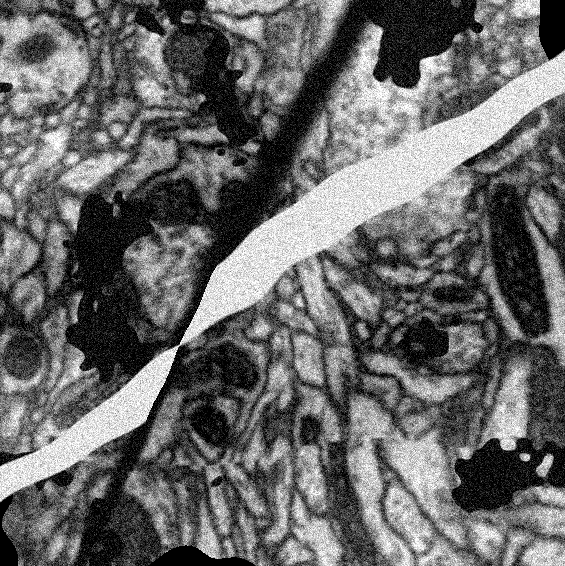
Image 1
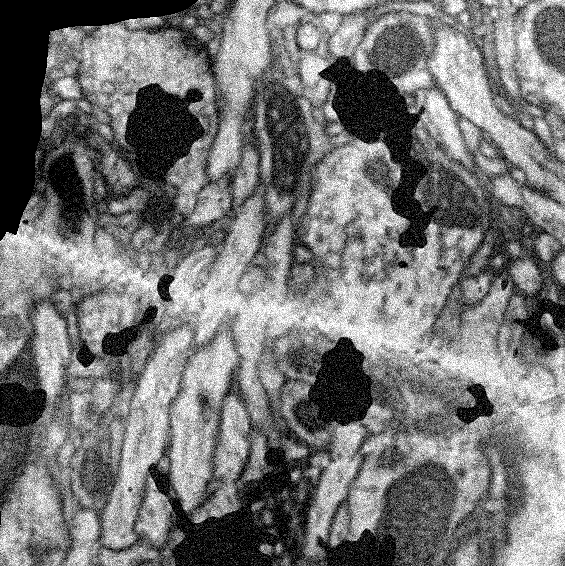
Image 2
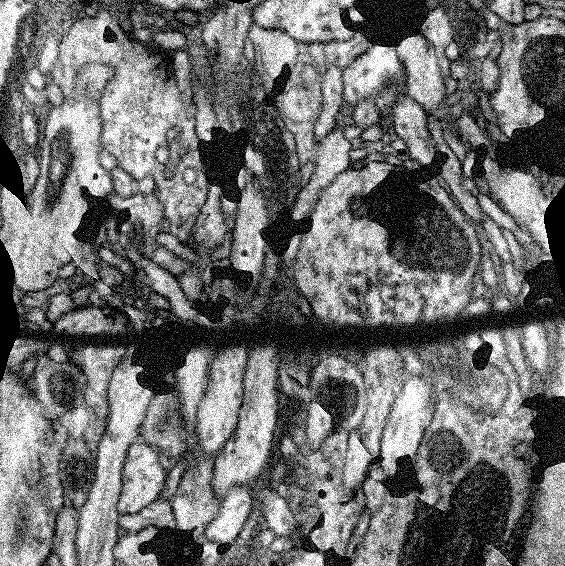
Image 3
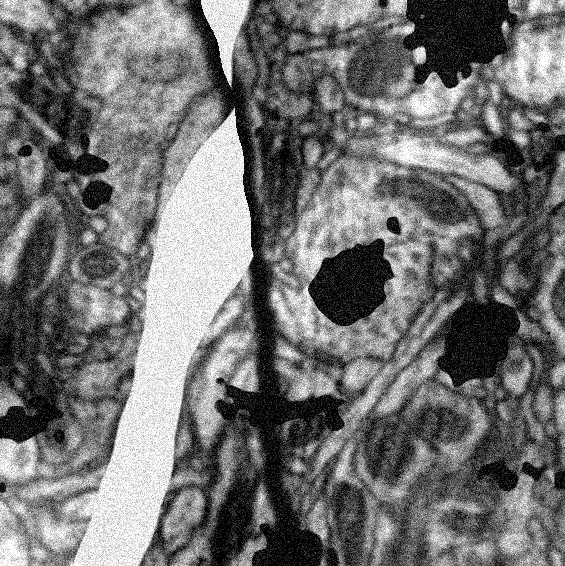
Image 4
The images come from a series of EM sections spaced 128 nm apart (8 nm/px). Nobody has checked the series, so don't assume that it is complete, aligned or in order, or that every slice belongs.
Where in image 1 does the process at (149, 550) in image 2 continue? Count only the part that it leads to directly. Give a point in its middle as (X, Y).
(442, 555)

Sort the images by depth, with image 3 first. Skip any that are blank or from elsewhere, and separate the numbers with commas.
3, 2, 1, 4

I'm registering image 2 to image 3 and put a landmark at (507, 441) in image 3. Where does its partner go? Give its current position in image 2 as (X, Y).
(457, 447)

